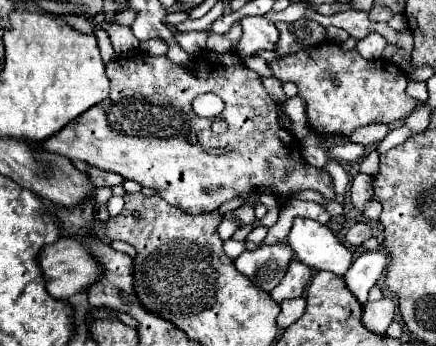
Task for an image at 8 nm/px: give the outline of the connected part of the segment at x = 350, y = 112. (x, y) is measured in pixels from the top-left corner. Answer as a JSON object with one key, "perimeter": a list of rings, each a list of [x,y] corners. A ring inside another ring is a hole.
{"perimeter":[[[330,41],[322,43],[320,47],[308,49],[308,51],[298,51],[292,57],[276,59],[270,63],[270,69],[274,71],[274,77],[278,77],[280,81],[294,81],[298,85],[300,97],[306,97],[306,105],[308,105],[306,111],[308,111],[310,127],[318,135],[352,135],[358,127],[370,125],[370,123],[388,123],[390,125],[398,119],[408,117],[416,109],[416,99],[406,95],[408,77],[400,67],[396,67],[394,63],[390,63],[386,59],[366,61],[354,49],[348,53],[342,53],[340,47]],[[330,75],[336,75],[336,79],[338,79],[336,85],[330,81]]]}

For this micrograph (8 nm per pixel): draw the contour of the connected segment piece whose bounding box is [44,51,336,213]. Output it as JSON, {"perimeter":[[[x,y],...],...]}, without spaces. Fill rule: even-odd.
{"perimeter":[[[138,51],[136,55],[110,61],[106,65],[106,73],[110,79],[108,99],[82,113],[82,117],[76,117],[76,125],[72,121],[70,125],[66,125],[66,129],[62,129],[62,133],[50,137],[50,141],[44,143],[46,151],[60,153],[72,161],[86,161],[88,165],[104,171],[120,173],[124,179],[132,179],[142,187],[154,189],[164,201],[184,209],[186,213],[210,213],[234,197],[240,197],[242,203],[256,205],[260,191],[270,191],[278,201],[292,199],[304,189],[314,189],[324,199],[336,197],[330,173],[304,161],[304,157],[300,155],[300,141],[280,127],[278,107],[264,91],[262,77],[248,69],[236,51],[204,51],[188,67],[176,65],[168,57],[154,57]],[[212,91],[222,97],[226,105],[222,119],[226,119],[228,131],[222,135],[212,133],[212,119],[198,117],[192,111],[192,101],[196,99],[196,95]],[[190,133],[196,135],[196,143],[188,141]],[[222,147],[234,147],[234,153],[210,153],[210,149]]]}

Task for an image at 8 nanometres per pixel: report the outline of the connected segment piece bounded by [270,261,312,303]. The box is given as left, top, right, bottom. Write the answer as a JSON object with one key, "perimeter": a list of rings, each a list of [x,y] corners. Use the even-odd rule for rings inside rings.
{"perimeter":[[[290,261],[290,267],[284,275],[284,279],[270,291],[270,297],[276,303],[282,303],[284,299],[296,299],[302,297],[308,281],[312,277],[312,269],[300,261]]]}

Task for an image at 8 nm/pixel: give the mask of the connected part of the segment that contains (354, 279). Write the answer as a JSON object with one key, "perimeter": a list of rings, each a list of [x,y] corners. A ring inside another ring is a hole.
{"perimeter":[[[384,249],[366,251],[352,263],[348,273],[344,275],[348,289],[362,305],[368,301],[368,291],[384,277],[388,265],[390,265],[388,251],[384,251]]]}

